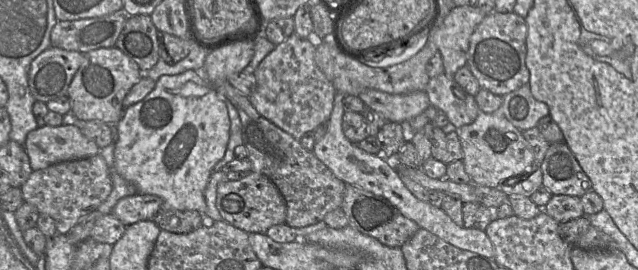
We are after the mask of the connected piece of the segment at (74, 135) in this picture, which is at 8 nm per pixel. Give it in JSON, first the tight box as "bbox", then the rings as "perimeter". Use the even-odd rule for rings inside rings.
{"bbox":[25,125,99,171],"perimeter":[[[43,125],[30,131],[25,150],[33,171],[50,165],[78,160],[99,153],[97,144],[83,135],[78,125]]]}

